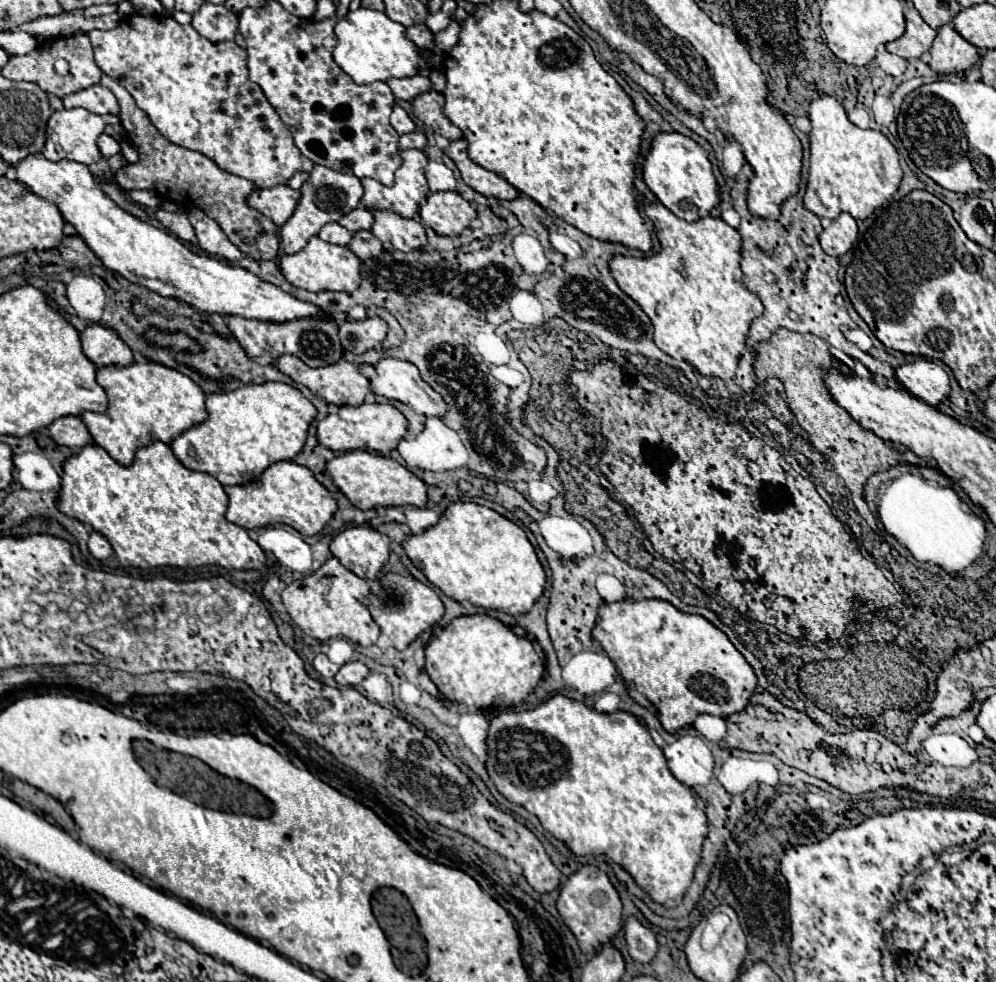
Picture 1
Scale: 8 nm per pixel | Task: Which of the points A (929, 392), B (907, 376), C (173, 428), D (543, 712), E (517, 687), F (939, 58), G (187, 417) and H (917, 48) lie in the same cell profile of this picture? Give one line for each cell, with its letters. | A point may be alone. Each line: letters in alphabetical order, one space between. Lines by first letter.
A B
C G
D
E
F
H

